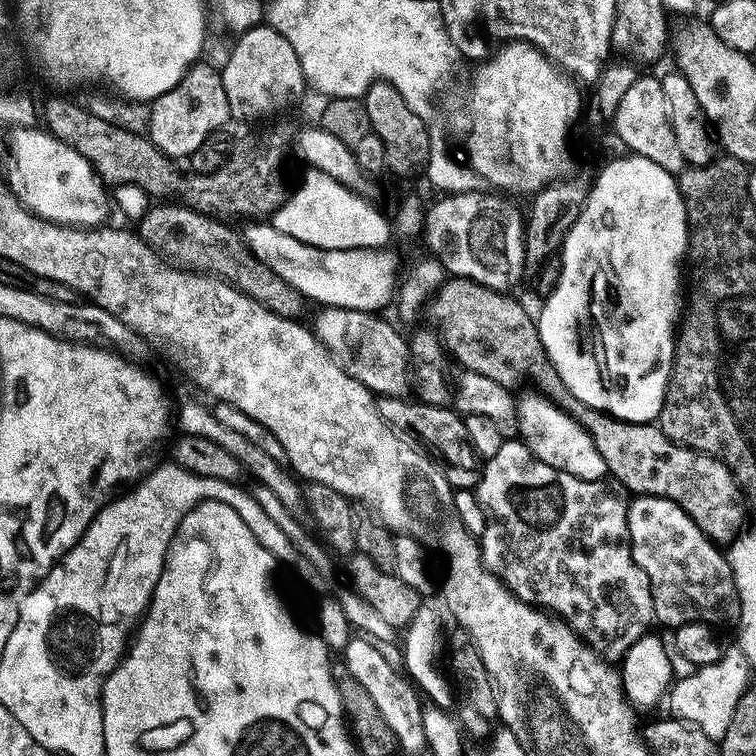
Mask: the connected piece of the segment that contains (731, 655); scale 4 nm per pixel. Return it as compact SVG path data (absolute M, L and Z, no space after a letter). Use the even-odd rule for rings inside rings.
M739 646L725 647L720 657L713 664L697 667L696 672L689 677L679 677L671 685L666 696L668 708L677 720L685 720L693 724L702 734L719 741L726 734L726 726L730 726L730 718L734 718L734 706L738 706L738 698L750 687L748 681L750 669L746 654Z

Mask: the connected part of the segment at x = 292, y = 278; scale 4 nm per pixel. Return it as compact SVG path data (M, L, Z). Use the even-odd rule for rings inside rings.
M248 222L243 225L242 235L248 248L258 259L270 266L280 278L290 282L307 301L317 300L320 306L349 308L359 312L379 313L393 303L398 292L396 256L382 248L347 248L330 250L298 242L290 234L282 234L275 223Z

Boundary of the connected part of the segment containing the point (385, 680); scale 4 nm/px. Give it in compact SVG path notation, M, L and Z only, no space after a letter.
M349 639L347 646L342 650L342 663L350 670L350 674L354 674L354 678L358 678L358 682L362 682L362 686L366 686L366 694L374 698L382 718L386 718L386 722L394 730L399 747L403 751L405 748L408 752L424 752L426 748L423 732L424 708L422 703L420 704L421 697L412 680L403 671L396 671L391 667L371 639L369 641Z

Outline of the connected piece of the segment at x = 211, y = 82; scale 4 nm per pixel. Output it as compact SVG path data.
M197 62L185 72L176 85L157 100L151 101L148 108L146 135L158 150L173 158L191 158L194 150L210 138L212 132L219 132L231 117L225 87L222 84L221 69L212 64Z

